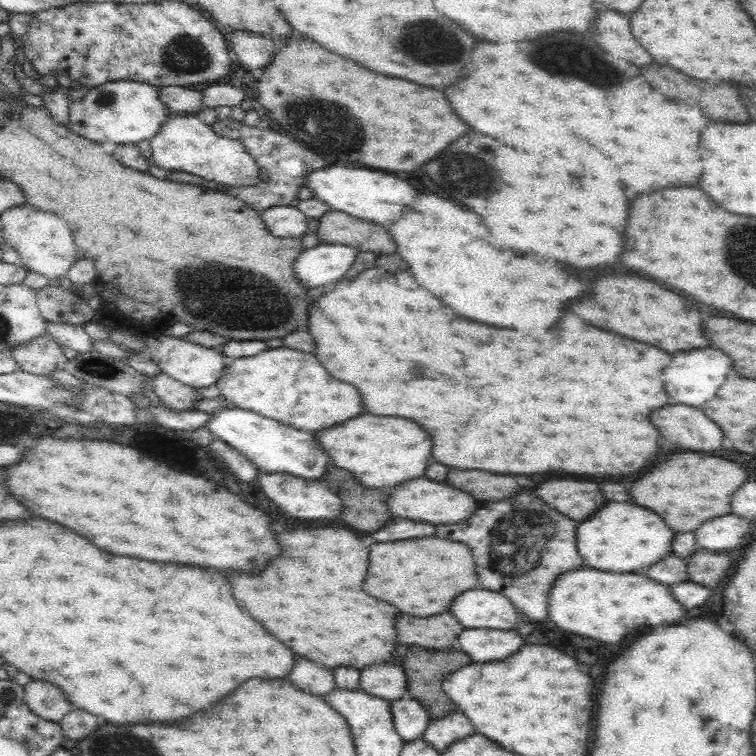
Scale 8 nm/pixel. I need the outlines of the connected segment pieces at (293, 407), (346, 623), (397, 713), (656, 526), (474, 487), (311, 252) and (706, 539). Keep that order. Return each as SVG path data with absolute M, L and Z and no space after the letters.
M284 346L227 362L215 385L225 404L257 412L296 430L312 432L328 428L362 410L356 388L324 374L324 368L312 354Z
M328 526L328 528L292 528L288 532L276 532L276 544L278 544L278 550L280 554L274 556L272 560L268 560L268 564L264 566L264 570L260 570L258 574L246 574L246 572L236 572L236 570L230 570L228 574L228 582L232 586L232 596L236 600L236 604L242 608L242 610L248 610L250 616L264 628L268 630L272 636L276 636L286 648L290 648L294 654L300 654L308 660L316 660L320 662L322 666L328 666L328 669L333 669L334 666L339 667L354 667L357 669L364 668L374 662L386 662L390 663L394 660L392 656L392 650L396 648L396 642L394 642L394 616L396 616L396 608L384 604L384 602L378 602L370 596L366 596L360 586L362 586L362 578L364 578L364 568L368 564L368 548L360 544L360 540L354 536L352 530L346 530L346 528L336 528L336 526Z
M402 696L389 701L389 711L394 730L405 742L423 735L429 718L418 700L410 696Z
M630 502L601 504L586 520L576 523L573 534L584 567L613 573L652 566L665 554L672 554L670 542L674 537L674 531L655 512Z
M448 468L446 482L476 500L502 500L516 490L514 476Z
M342 244L316 245L298 254L292 272L301 286L308 289L328 287L344 277L356 254L356 250Z
M730 513L709 518L693 532L694 550L718 553L744 546L754 530L753 521Z

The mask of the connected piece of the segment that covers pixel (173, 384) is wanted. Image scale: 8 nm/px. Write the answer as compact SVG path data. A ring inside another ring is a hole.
M156 373L153 378L153 391L160 404L175 410L188 410L192 408L192 401L195 398L200 399L194 388L186 386L165 374Z

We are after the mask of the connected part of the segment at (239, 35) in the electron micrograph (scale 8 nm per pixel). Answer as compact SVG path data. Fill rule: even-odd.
M232 29L230 34L232 50L238 60L260 78L262 68L272 60L275 42L257 32Z

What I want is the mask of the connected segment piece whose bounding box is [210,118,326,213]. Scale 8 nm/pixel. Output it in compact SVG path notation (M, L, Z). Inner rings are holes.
M230 118L214 122L210 129L212 129L212 133L216 133L220 138L228 138L239 142L245 148L245 151L253 157L257 166L257 181L253 185L233 189L222 185L218 188L218 191L244 202L246 207L259 213L266 208L272 208L272 206L294 207L298 202L296 193L302 188L303 178L313 170L324 168L324 164L326 164L324 160L320 160L320 156L308 152L306 148L302 148L300 144L296 144L294 140L281 132L272 132L270 129L260 128L259 126L249 128L242 121L237 122Z

